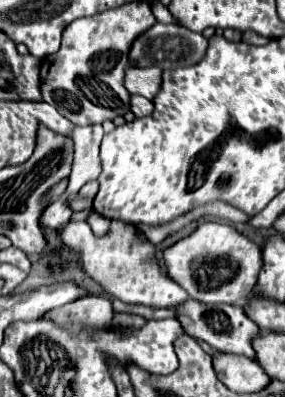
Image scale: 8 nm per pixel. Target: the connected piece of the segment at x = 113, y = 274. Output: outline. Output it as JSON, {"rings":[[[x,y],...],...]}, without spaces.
{"rings":[[[71,221],[63,227],[65,245],[79,255],[79,265],[83,273],[95,279],[109,295],[133,303],[147,305],[153,309],[173,309],[189,299],[185,289],[181,289],[157,263],[155,247],[149,241],[141,241],[135,235],[135,227],[129,223],[111,223],[111,233],[105,237],[95,237],[87,223]]]}

